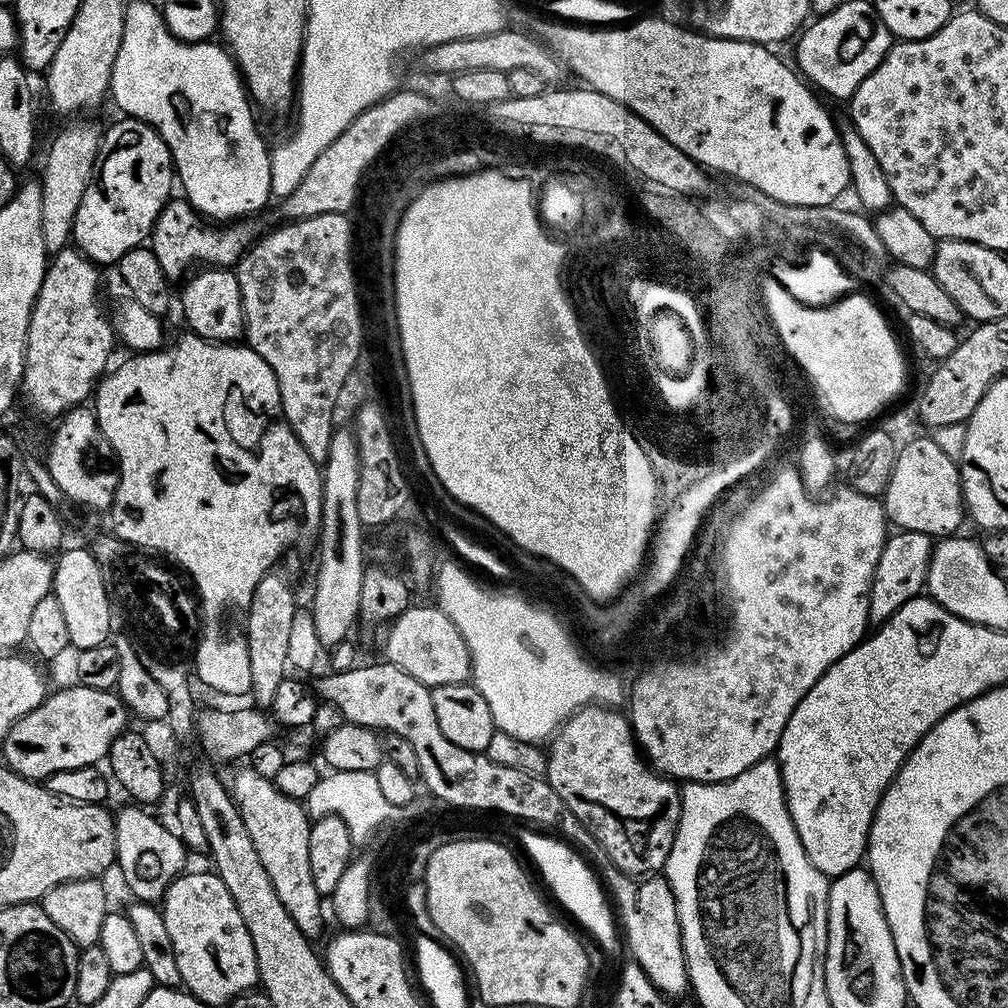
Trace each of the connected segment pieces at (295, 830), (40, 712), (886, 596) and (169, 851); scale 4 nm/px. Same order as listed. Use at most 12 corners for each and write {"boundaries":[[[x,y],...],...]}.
{"boundaries":[[[250,766],[232,801],[286,914],[322,935],[305,805]],[[73,683],[9,730],[6,763],[44,782],[99,765],[129,727],[115,691]],[[900,530],[874,570],[868,618],[885,624],[925,591],[933,537]],[[144,806],[115,813],[115,867],[140,902],[160,902],[186,849]]]}

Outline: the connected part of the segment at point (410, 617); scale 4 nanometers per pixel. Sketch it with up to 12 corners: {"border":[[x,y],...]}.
{"border":[[439,606],[387,625],[383,659],[431,689],[472,674],[466,642]]}

